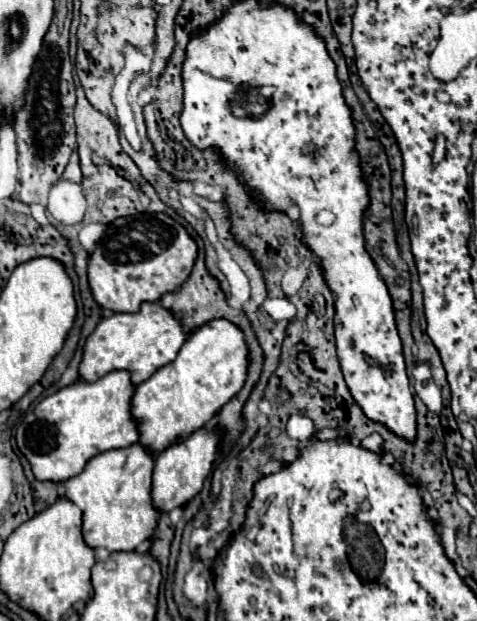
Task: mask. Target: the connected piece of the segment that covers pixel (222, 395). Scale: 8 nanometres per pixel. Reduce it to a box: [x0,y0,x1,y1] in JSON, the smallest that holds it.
[132,319,248,453]

